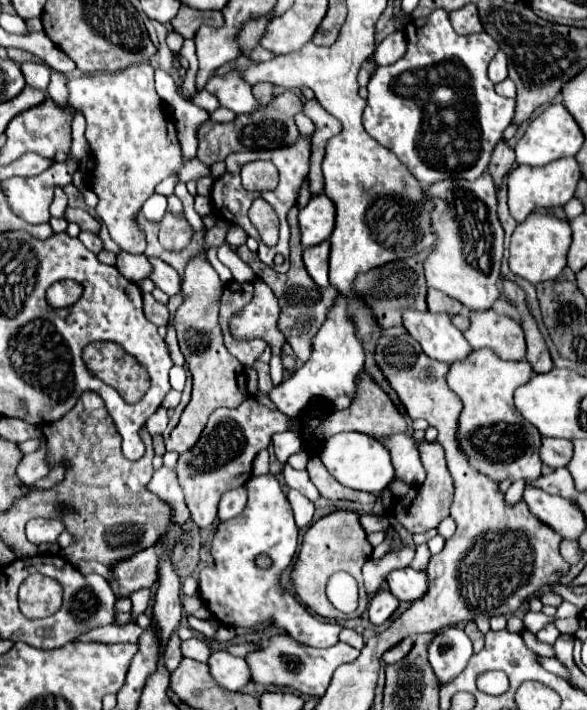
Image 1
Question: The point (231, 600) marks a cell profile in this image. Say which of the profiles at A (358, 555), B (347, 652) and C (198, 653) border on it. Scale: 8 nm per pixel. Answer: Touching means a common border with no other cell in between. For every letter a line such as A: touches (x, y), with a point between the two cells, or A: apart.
A: touches (312, 611)
B: touches (307, 644)
C: apart

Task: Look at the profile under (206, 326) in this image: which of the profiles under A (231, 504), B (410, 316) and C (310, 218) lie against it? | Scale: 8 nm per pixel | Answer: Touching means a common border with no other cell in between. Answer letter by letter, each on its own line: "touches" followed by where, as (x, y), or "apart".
A: apart
B: apart
C: apart

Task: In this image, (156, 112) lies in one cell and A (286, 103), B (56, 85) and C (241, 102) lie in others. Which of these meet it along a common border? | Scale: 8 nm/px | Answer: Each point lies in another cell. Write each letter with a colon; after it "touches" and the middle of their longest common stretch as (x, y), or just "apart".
A: touches (202, 161)
B: touches (69, 92)
C: apart

